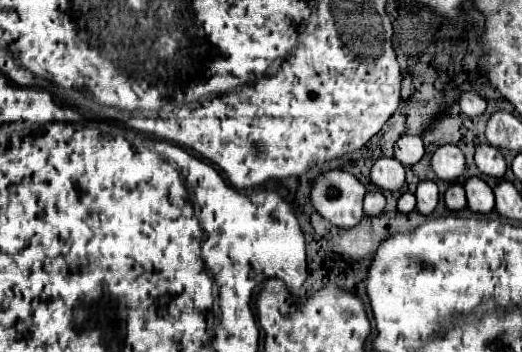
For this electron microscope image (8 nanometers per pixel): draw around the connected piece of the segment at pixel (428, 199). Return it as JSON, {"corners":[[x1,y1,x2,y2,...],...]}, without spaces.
{"corners":[[423,180,423,182,419,182,415,196,417,196,417,210,419,210,423,216,429,216,429,214,435,210,437,202,439,202,437,184,435,184,433,180]]}

